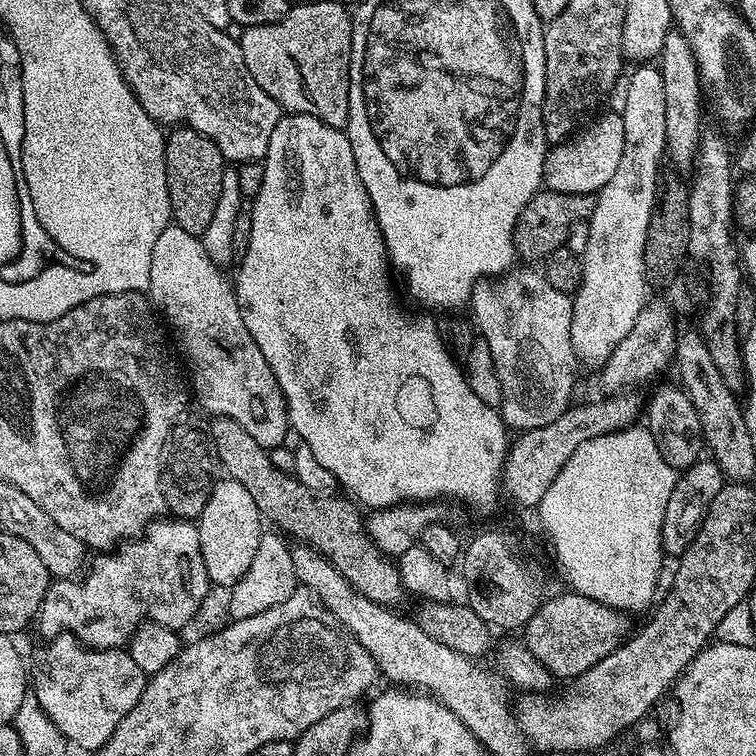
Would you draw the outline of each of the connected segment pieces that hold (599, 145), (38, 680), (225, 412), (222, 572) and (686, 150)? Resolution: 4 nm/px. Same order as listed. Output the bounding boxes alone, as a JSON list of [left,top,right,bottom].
[[544,114,626,194],[30,632,146,754],[147,222,290,450],[198,478,262,590],[658,26,702,169]]

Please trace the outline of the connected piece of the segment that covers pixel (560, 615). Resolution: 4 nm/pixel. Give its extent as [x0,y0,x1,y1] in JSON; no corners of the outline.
[522,590,629,682]

